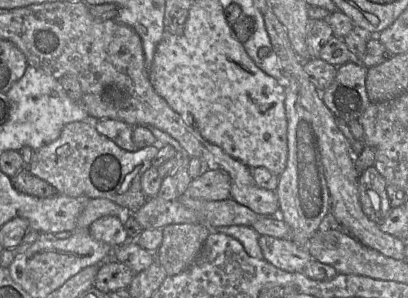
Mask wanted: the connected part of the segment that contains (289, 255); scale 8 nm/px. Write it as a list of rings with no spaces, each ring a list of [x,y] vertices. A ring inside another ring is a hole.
[[[260,235],[258,239],[264,260],[273,266],[290,273],[303,273],[306,265],[313,260],[306,247],[299,247],[290,240],[278,239],[268,235]]]

